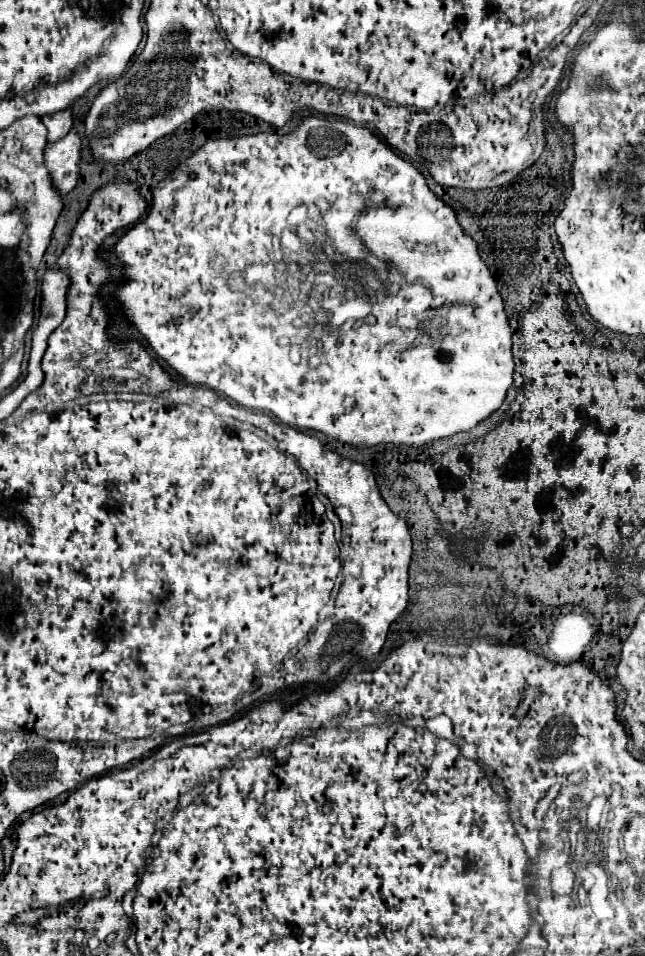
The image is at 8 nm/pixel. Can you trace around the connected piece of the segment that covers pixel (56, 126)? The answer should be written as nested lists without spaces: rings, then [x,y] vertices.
[[[66,108],[66,110],[60,110],[56,114],[48,114],[48,116],[42,116],[42,122],[44,126],[48,128],[48,140],[54,142],[54,140],[60,140],[62,136],[66,136],[72,128],[72,108]]]

